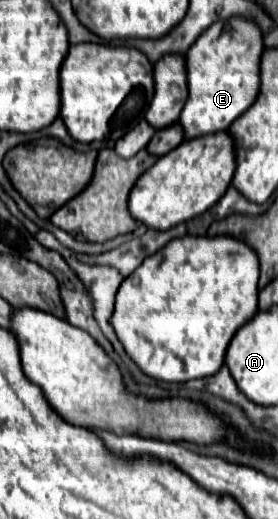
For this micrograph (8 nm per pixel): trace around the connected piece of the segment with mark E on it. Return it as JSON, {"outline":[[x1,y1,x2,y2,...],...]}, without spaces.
{"outline":[[243,16,213,22,207,32,193,42,193,48,189,48,185,54,189,72,189,98,179,116,179,124,185,128,185,138,197,138,217,130,227,130,231,122,253,104,261,84,261,54,261,28]]}

